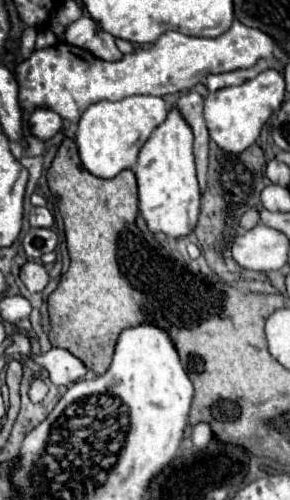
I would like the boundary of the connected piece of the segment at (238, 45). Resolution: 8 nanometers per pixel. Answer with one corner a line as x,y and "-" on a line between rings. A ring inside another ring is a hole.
234,21
232,27
216,39
166,31
150,49
136,47
134,53
122,55
120,61
104,61
86,49
74,47
70,43
58,43
54,47
36,49
28,59
16,65
20,107
28,113
34,109
52,109
64,121
76,125
90,103
102,99
118,101
130,95
164,97
168,93
192,89
198,83
198,77
244,69
254,65
258,59
274,57
272,49
274,41
270,41
266,33
260,29
250,29
240,21

